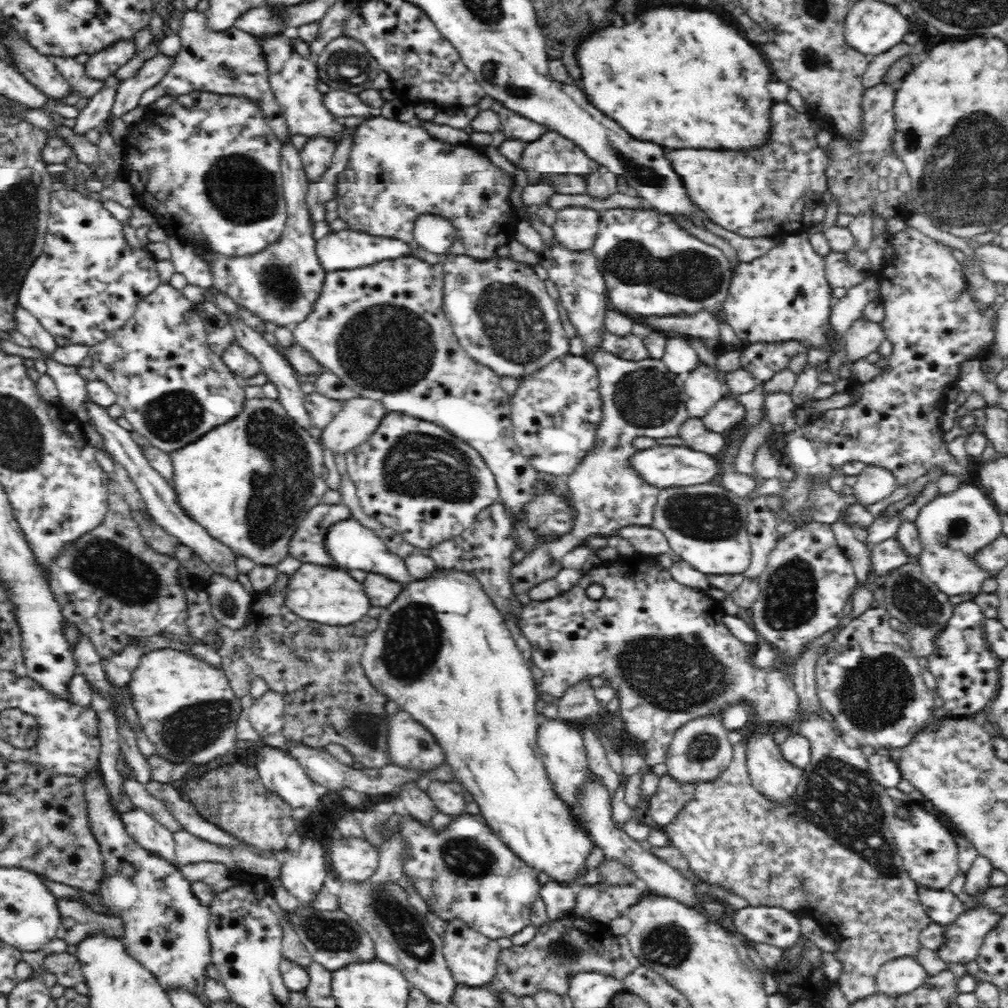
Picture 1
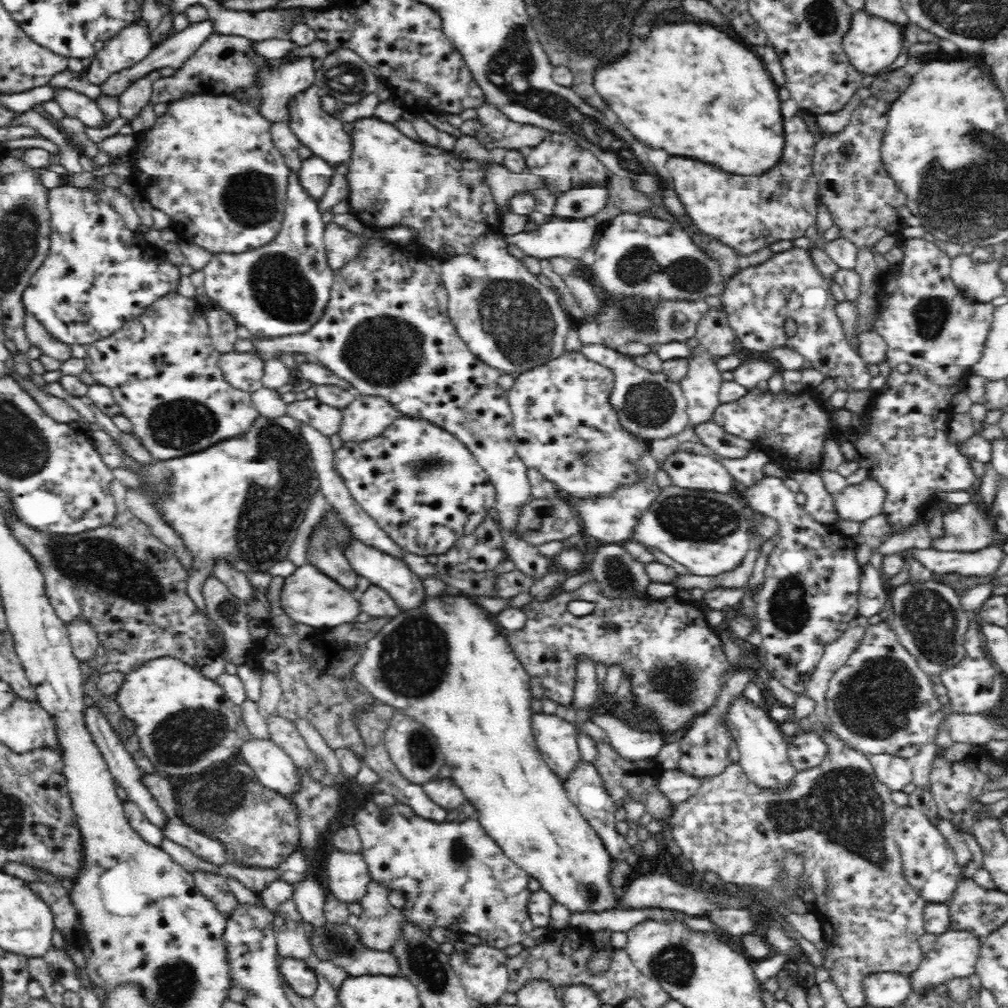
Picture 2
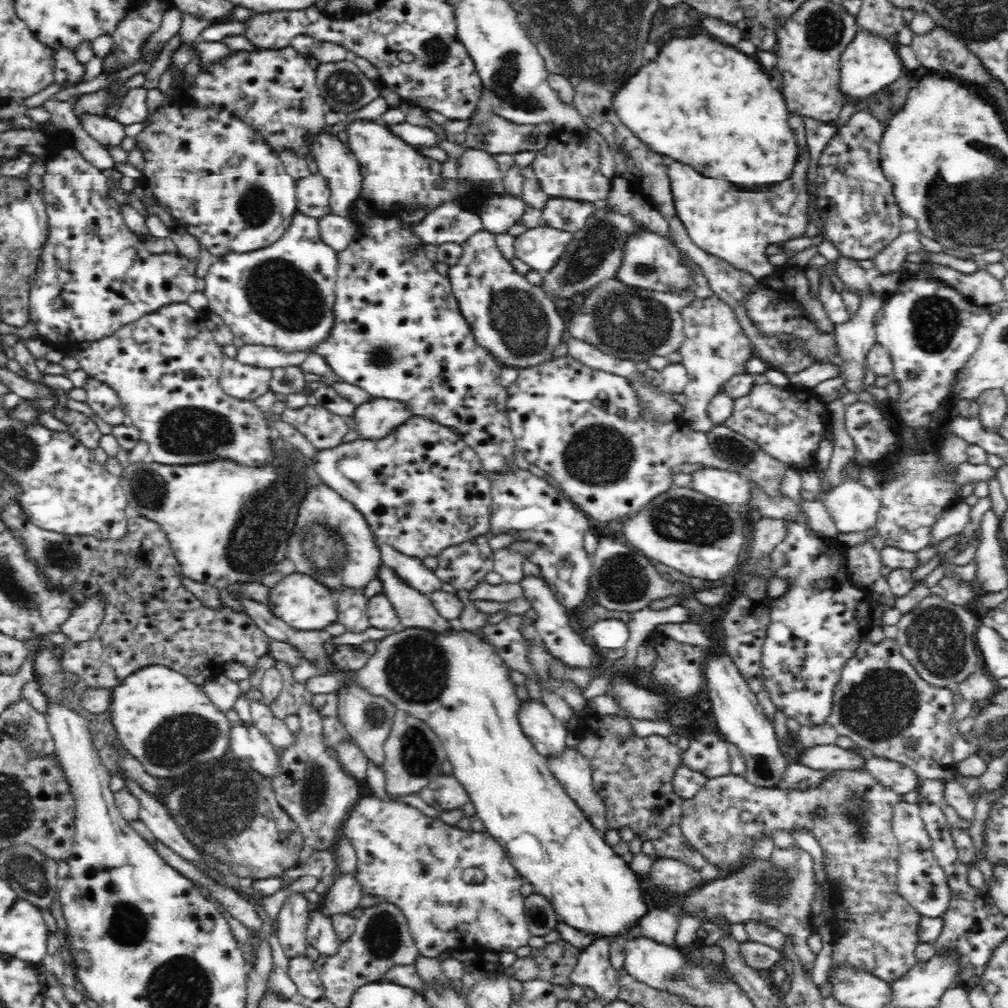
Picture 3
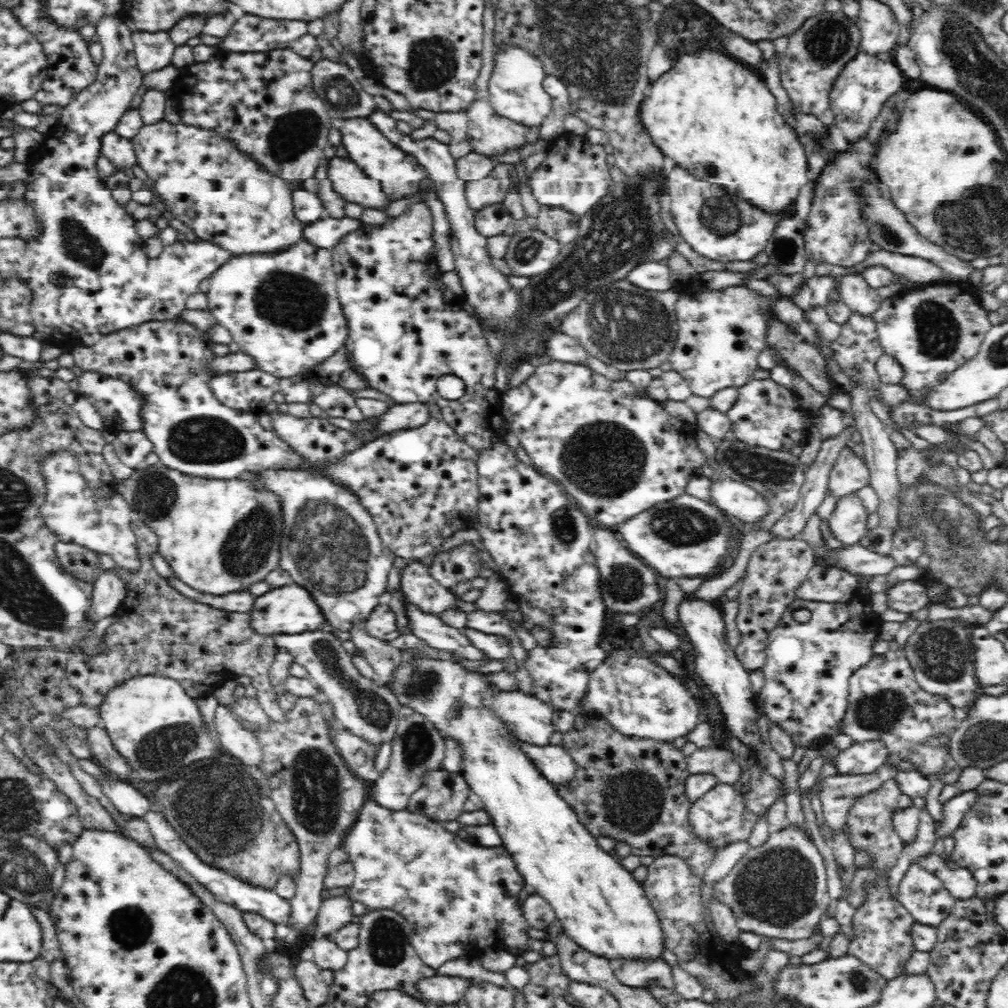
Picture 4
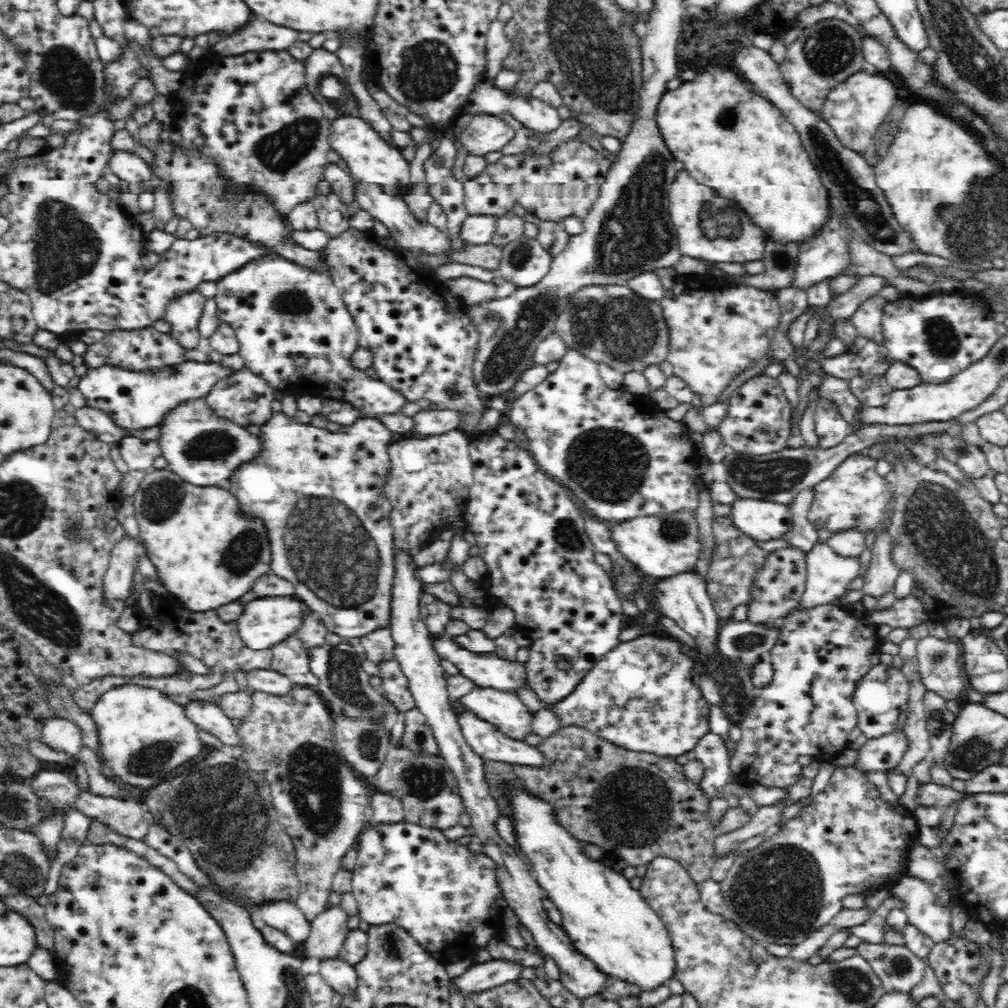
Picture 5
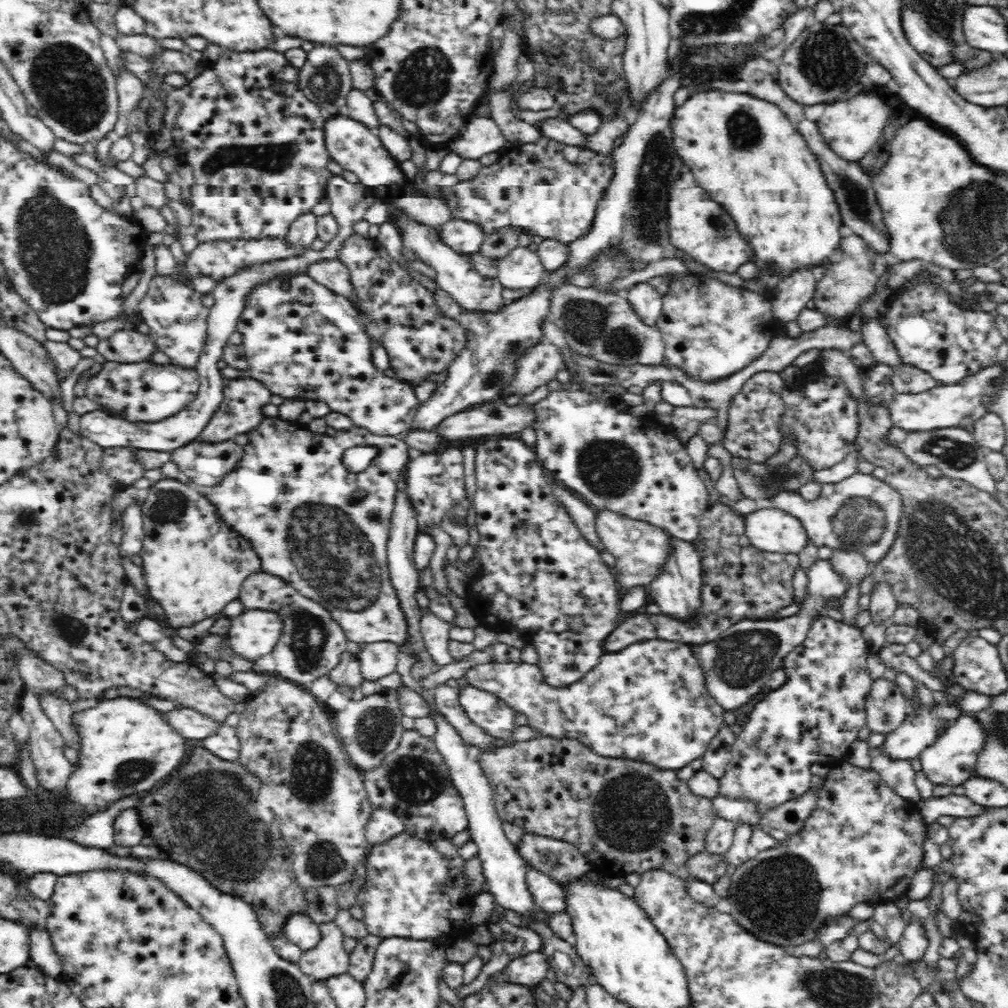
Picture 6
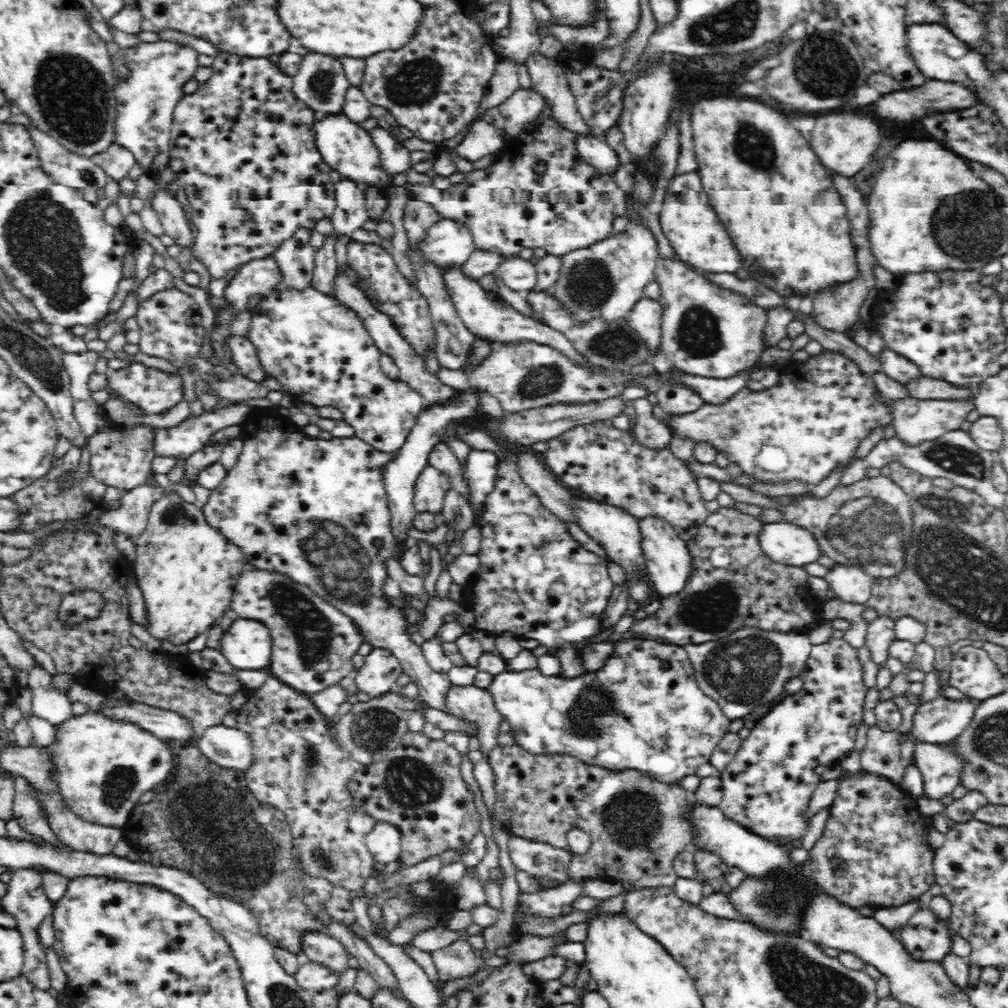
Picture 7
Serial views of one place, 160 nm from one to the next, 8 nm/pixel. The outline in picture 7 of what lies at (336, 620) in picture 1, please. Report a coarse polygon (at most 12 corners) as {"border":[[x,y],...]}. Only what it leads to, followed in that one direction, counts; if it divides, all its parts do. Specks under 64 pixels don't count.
{"border":[[237,617],[219,649],[235,669],[271,664],[266,624]]}

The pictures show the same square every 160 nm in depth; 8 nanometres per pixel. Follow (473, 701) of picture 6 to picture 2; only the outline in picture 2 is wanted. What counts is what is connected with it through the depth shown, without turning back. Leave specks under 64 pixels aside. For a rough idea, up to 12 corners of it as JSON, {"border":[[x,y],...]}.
{"border":[[533,714],[541,758],[563,783],[583,760],[576,726]]}

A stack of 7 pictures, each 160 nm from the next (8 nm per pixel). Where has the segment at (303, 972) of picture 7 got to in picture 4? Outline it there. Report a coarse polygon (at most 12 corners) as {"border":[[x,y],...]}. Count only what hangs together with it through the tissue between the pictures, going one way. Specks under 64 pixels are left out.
{"border":[[354,898],[322,899],[315,918],[317,936],[355,921]]}

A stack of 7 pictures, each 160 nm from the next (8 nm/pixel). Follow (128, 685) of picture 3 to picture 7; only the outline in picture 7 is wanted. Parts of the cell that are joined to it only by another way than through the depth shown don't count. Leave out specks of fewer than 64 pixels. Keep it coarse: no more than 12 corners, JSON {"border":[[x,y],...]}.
{"border":[[102,711],[56,726],[56,783],[121,828],[174,774],[165,739]]}

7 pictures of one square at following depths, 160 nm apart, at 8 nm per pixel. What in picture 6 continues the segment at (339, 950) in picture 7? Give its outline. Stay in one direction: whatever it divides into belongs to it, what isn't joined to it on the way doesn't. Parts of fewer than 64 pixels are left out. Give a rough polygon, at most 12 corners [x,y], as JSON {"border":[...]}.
{"border":[[305,912],[290,913],[282,932],[302,950],[319,939],[318,923]]}

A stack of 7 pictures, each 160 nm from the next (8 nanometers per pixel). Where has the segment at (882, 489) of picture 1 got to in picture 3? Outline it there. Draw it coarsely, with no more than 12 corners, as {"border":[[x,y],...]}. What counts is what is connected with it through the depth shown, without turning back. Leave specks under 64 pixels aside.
{"border":[[842,481],[815,500],[839,533],[875,528],[878,491]]}

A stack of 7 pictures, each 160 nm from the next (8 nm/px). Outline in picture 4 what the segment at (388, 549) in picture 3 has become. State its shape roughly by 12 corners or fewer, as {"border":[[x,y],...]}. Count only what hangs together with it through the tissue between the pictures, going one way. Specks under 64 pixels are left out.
{"border":[[421,562],[400,570],[400,587],[413,604],[439,616],[448,608],[470,614]]}

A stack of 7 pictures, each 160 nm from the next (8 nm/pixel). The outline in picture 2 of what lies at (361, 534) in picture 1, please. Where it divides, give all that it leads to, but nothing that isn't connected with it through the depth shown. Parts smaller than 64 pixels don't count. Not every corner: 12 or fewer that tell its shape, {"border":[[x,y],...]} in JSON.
{"border":[[356,537],[344,544],[352,571],[387,590],[401,610],[426,596],[393,554]]}

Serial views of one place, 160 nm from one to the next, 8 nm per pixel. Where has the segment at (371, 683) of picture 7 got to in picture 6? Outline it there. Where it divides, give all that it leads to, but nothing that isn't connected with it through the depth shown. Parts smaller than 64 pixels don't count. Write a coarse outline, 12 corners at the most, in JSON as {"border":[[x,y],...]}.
{"border":[[392,641],[364,643],[361,672],[375,682],[394,673],[399,646]]}

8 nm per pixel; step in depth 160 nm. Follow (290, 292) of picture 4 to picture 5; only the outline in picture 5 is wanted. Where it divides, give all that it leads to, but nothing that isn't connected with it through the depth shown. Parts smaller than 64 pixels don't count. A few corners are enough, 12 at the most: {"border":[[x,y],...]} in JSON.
{"border":[[264,253],[216,281],[217,318],[284,394],[401,411],[349,363],[327,267]]}

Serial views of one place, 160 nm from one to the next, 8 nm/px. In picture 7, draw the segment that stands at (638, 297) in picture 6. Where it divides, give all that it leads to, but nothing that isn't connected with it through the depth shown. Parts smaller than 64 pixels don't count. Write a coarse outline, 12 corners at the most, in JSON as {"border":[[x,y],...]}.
{"border":[[645,296],[628,313],[652,354],[659,351],[659,301]]}

